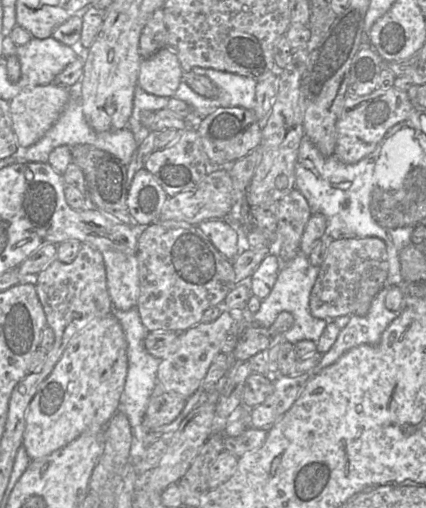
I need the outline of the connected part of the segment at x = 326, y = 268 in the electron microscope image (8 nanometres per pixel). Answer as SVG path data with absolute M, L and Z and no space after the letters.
M375 237L327 240L326 256L310 294L310 312L328 323L337 317L353 315L360 306L371 303L386 285L387 276L387 250L382 240Z

